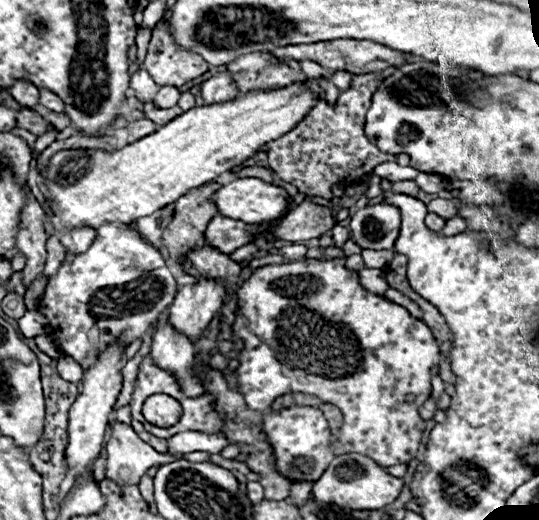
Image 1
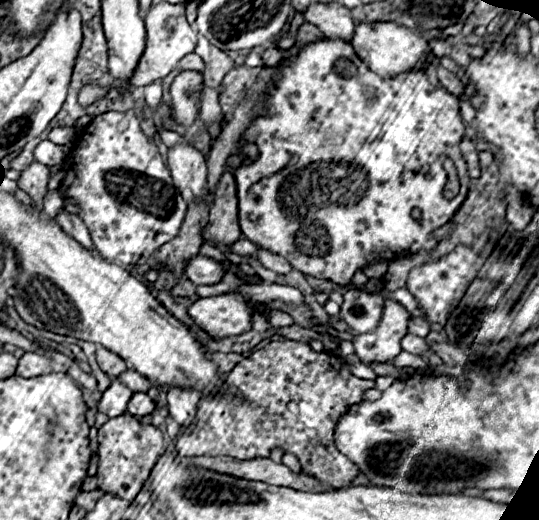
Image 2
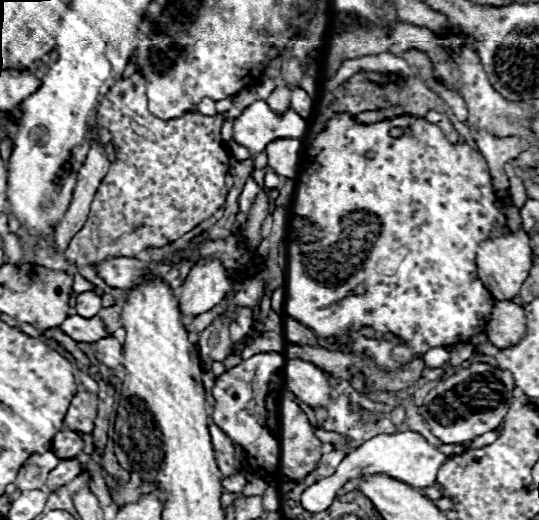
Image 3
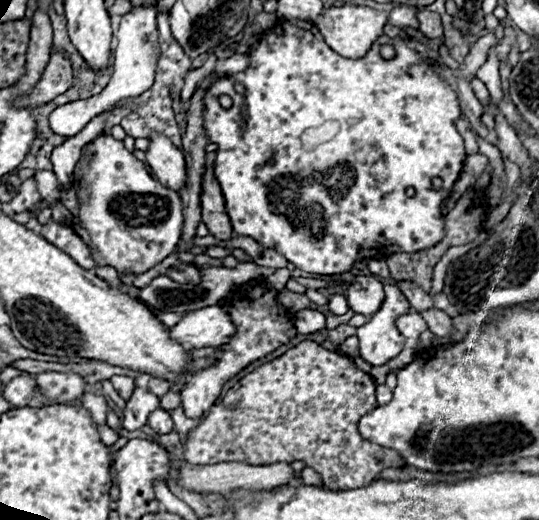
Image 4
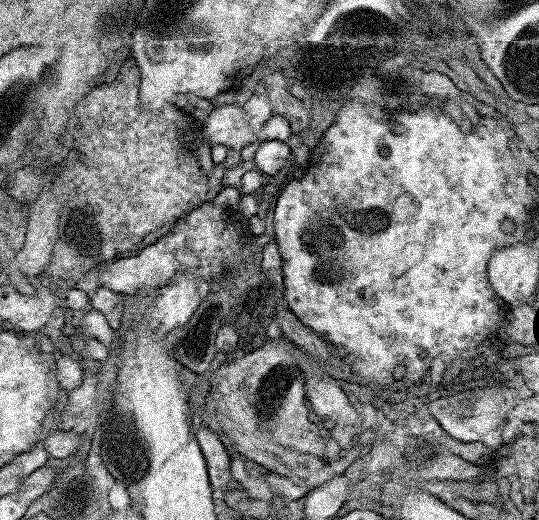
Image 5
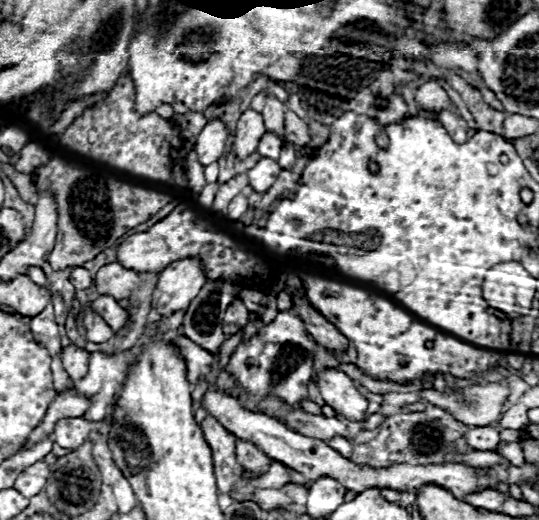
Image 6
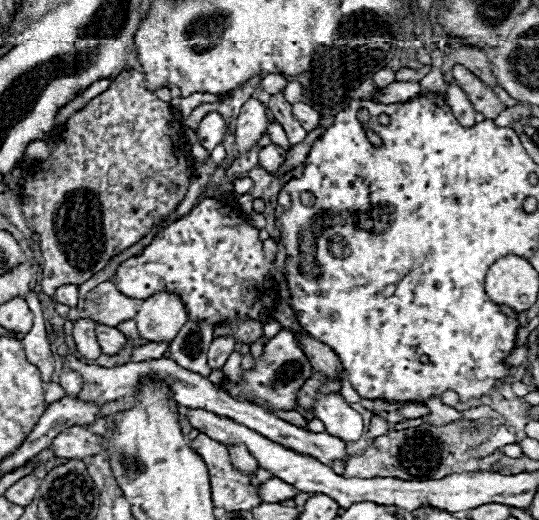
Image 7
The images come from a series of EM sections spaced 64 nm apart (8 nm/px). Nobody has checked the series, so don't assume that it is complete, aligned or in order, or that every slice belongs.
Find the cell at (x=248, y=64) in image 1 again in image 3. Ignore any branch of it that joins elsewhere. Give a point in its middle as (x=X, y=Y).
(x=161, y=187)

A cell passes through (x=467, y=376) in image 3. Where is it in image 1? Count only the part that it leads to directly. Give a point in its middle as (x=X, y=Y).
(x=206, y=500)

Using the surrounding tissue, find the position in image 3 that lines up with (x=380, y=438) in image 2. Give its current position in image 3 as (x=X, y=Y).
(x=177, y=77)

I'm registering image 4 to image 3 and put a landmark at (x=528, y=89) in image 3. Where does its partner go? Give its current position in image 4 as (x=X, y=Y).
(x=526, y=72)

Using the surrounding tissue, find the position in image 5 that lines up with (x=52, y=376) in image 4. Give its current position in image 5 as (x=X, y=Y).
(x=82, y=419)

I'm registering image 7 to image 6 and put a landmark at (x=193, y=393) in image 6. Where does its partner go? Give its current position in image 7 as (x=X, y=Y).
(x=186, y=411)

